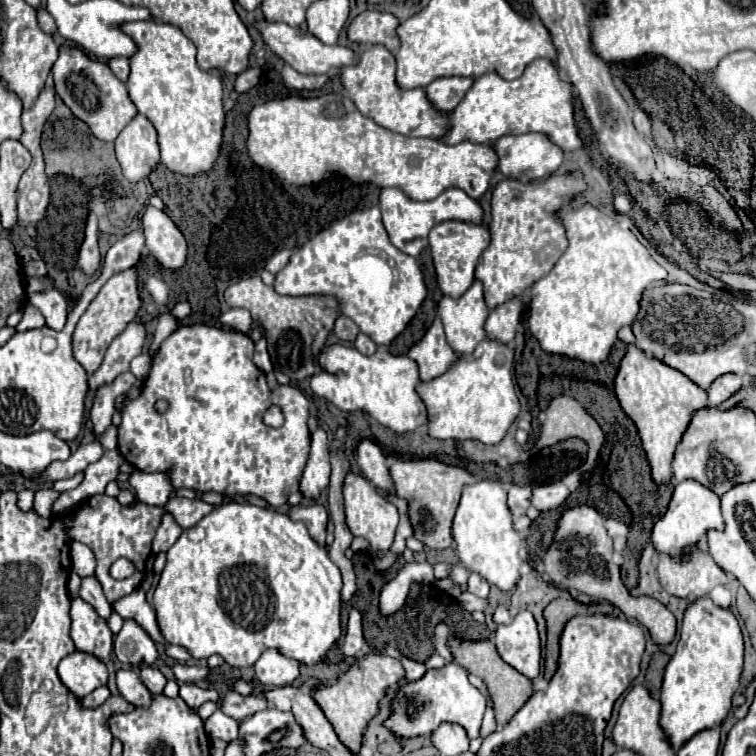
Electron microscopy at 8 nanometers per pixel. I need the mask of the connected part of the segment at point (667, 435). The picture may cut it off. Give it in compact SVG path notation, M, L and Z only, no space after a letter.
M630 344L626 356L620 362L618 374L614 378L614 390L620 400L622 410L634 420L642 448L646 452L646 460L652 470L652 480L656 484L672 482L672 460L686 426L696 410L708 408L708 396L702 388L690 382L682 372L658 362L650 360L638 346Z

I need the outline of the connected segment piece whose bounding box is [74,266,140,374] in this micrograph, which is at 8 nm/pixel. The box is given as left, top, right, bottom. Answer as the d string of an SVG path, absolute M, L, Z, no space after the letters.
M132 266L124 272L114 274L98 292L98 296L92 300L88 310L82 314L82 318L76 324L74 332L74 358L84 366L88 374L94 374L102 360L104 352L110 346L110 342L128 326L130 320L136 318L136 312L140 308L140 296L138 296L138 266Z

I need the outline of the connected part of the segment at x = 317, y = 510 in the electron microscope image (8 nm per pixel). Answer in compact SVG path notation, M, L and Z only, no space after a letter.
M300 504L288 510L290 520L300 520L308 526L310 536L324 546L326 540L326 526L328 526L328 510L322 504Z

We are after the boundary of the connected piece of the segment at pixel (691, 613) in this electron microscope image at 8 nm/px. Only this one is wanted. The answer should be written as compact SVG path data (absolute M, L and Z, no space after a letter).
M698 598L684 614L682 634L676 654L666 666L660 694L660 728L666 734L672 750L680 750L694 734L720 726L730 708L732 694L740 686L744 664L742 630L736 616L712 604L710 598Z

